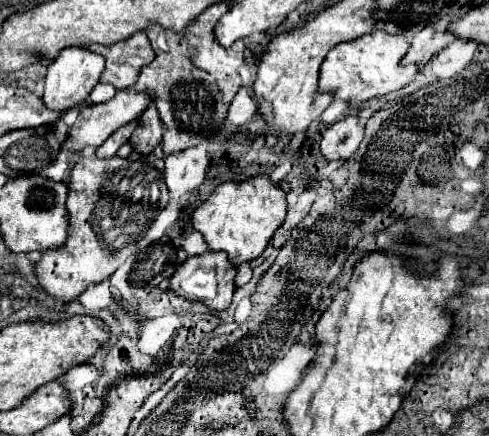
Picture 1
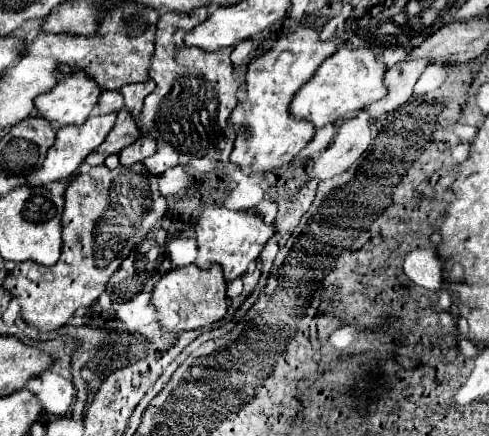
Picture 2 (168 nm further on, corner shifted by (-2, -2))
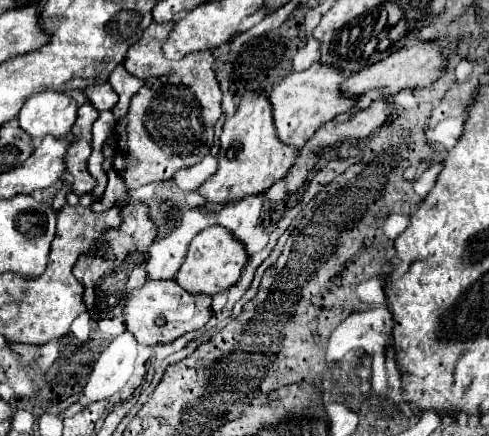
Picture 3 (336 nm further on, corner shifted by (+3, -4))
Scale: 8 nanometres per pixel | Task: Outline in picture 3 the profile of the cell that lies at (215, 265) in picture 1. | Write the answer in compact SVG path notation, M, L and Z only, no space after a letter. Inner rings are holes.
M148 281L144 287L134 291L130 295L126 307L124 307L124 325L126 329L136 337L142 345L158 345L158 343L170 343L178 339L184 333L202 329L212 311L210 311L212 297L208 295L190 295L186 293L176 281ZM158 317L164 317L164 325L158 327L154 321Z

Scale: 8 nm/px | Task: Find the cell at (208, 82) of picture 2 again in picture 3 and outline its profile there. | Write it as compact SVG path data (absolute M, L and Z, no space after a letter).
M172 21L164 23L164 25L152 23L146 29L146 35L142 35L142 39L138 43L134 43L134 47L130 47L130 51L126 53L124 67L128 73L132 73L138 79L150 79L150 77L162 79L162 87L152 89L152 87L144 85L132 97L126 117L120 119L116 123L116 129L114 129L114 133L116 133L116 155L114 155L112 167L124 179L128 189L136 189L136 187L142 187L148 183L172 179L172 175L176 171L180 171L184 167L192 167L198 161L202 161L202 157L208 155L212 145L214 145L214 123L222 115L222 91L220 91L220 85L216 81L216 75L214 75L214 57L210 51L204 51L204 53L190 53L182 61L164 59L162 45L164 45L172 27L174 27Z

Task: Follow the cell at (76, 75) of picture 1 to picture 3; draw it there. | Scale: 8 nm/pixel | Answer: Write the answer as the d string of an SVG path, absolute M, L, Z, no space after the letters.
M44 91L32 95L24 103L18 123L32 139L42 139L46 135L60 139L68 137L76 123L76 113L78 105L72 97L58 91Z

